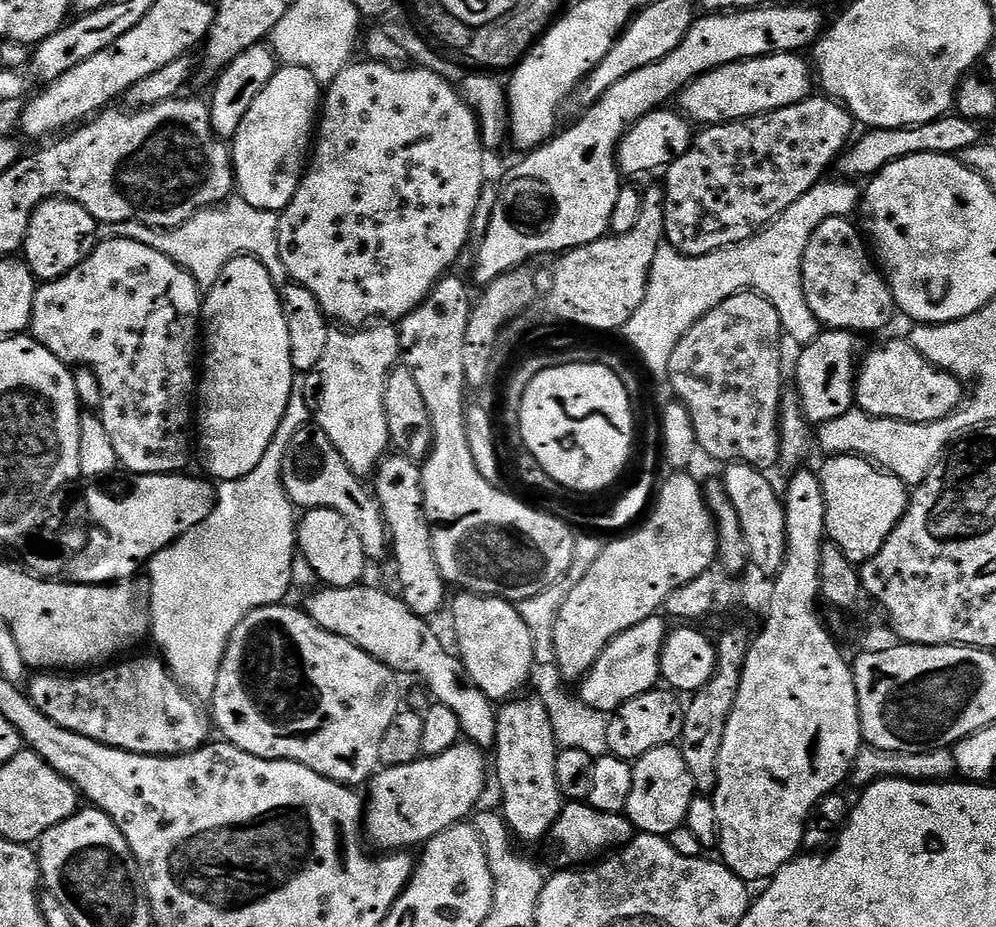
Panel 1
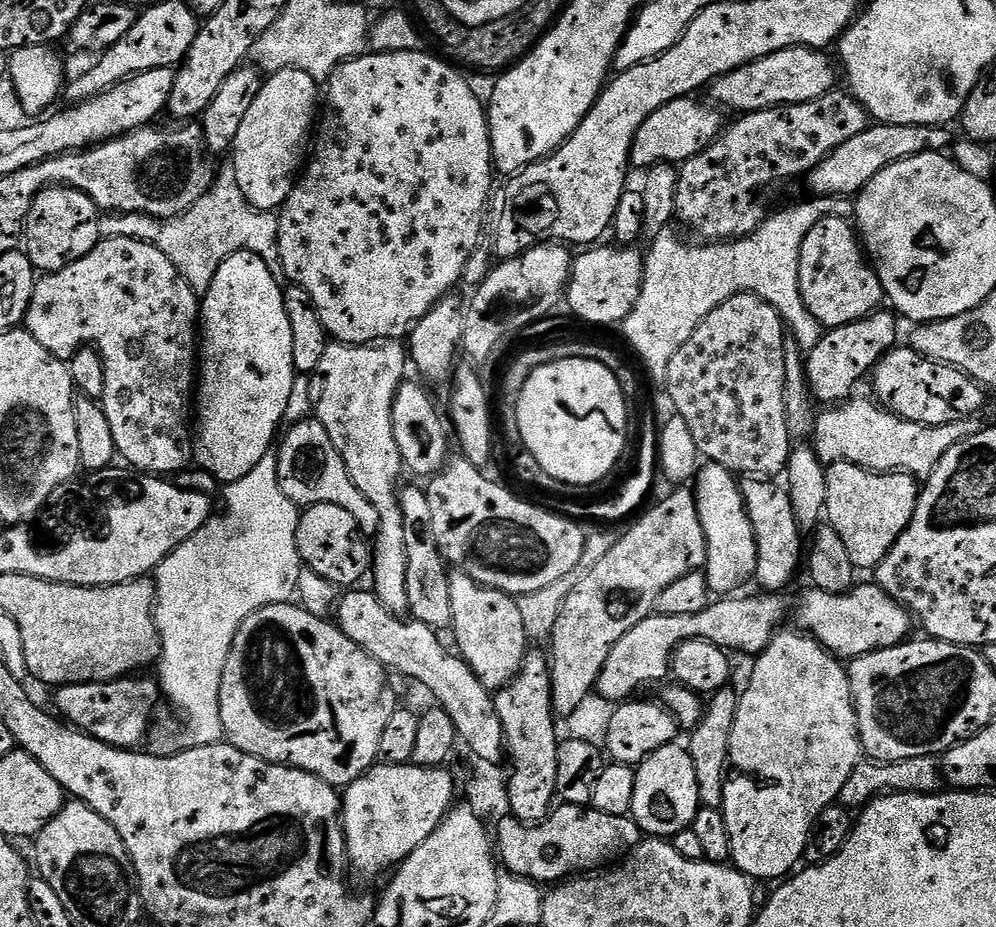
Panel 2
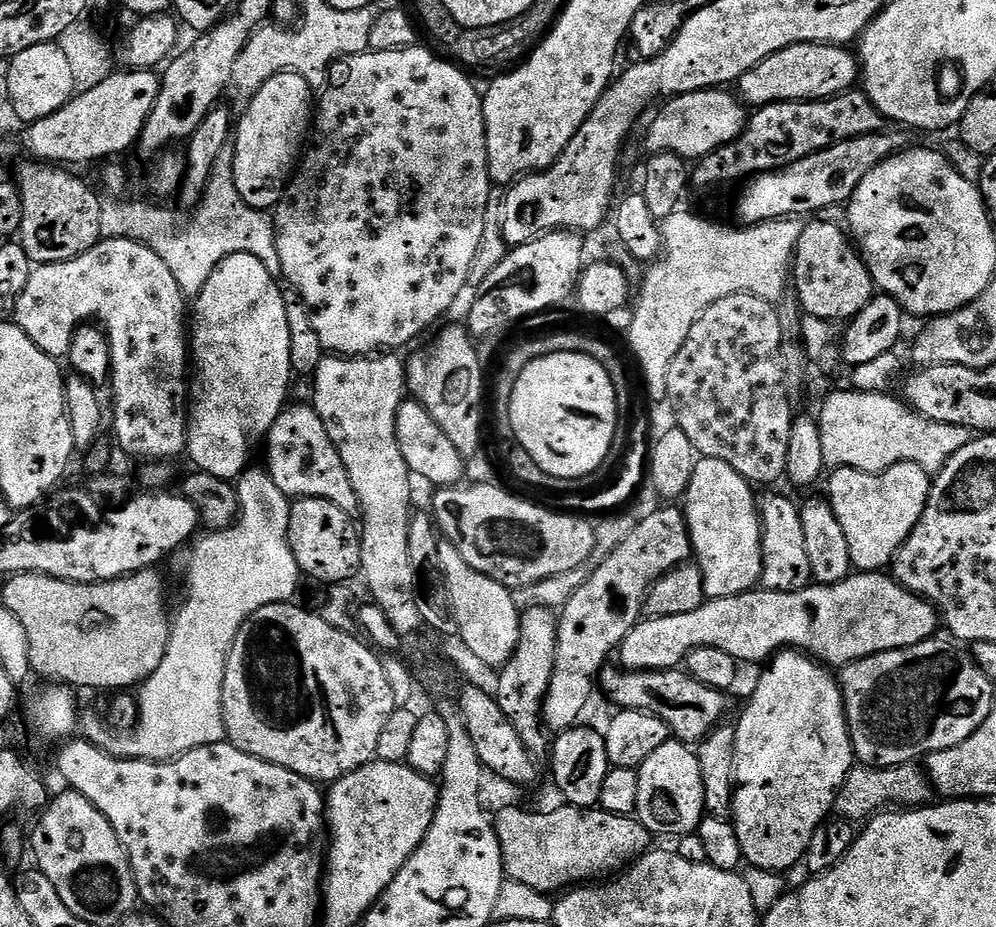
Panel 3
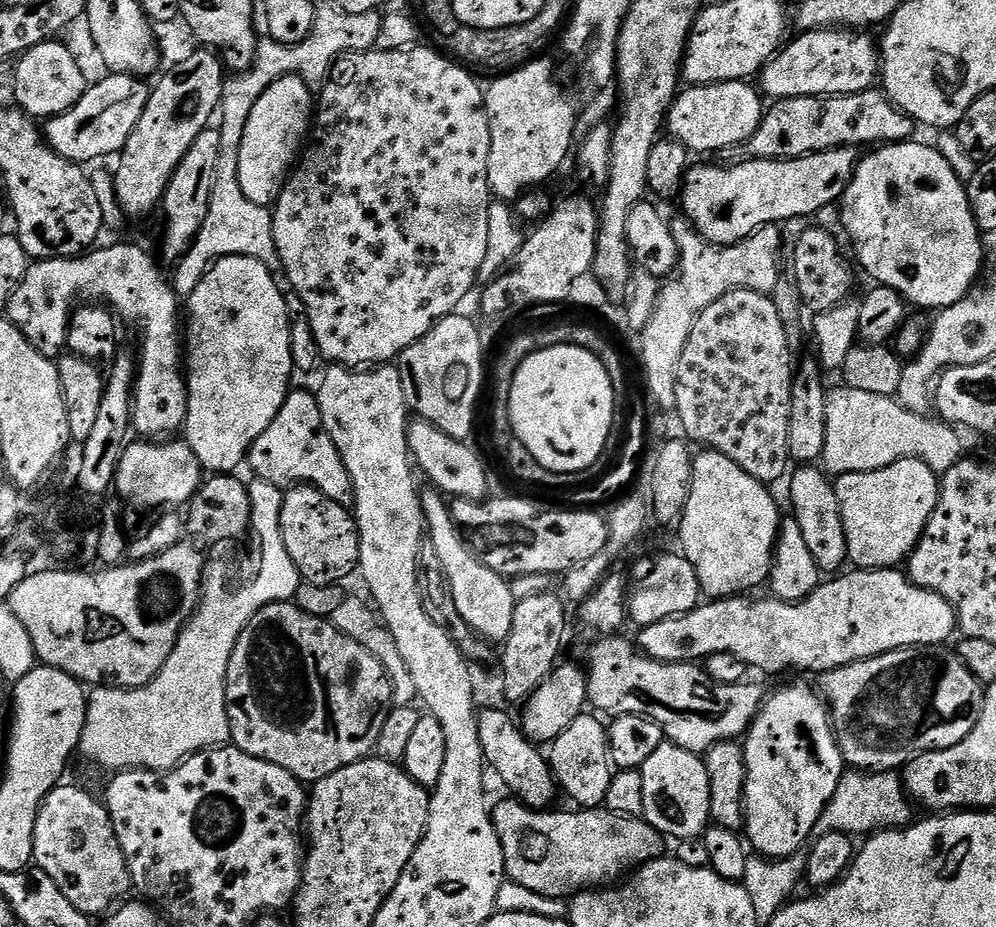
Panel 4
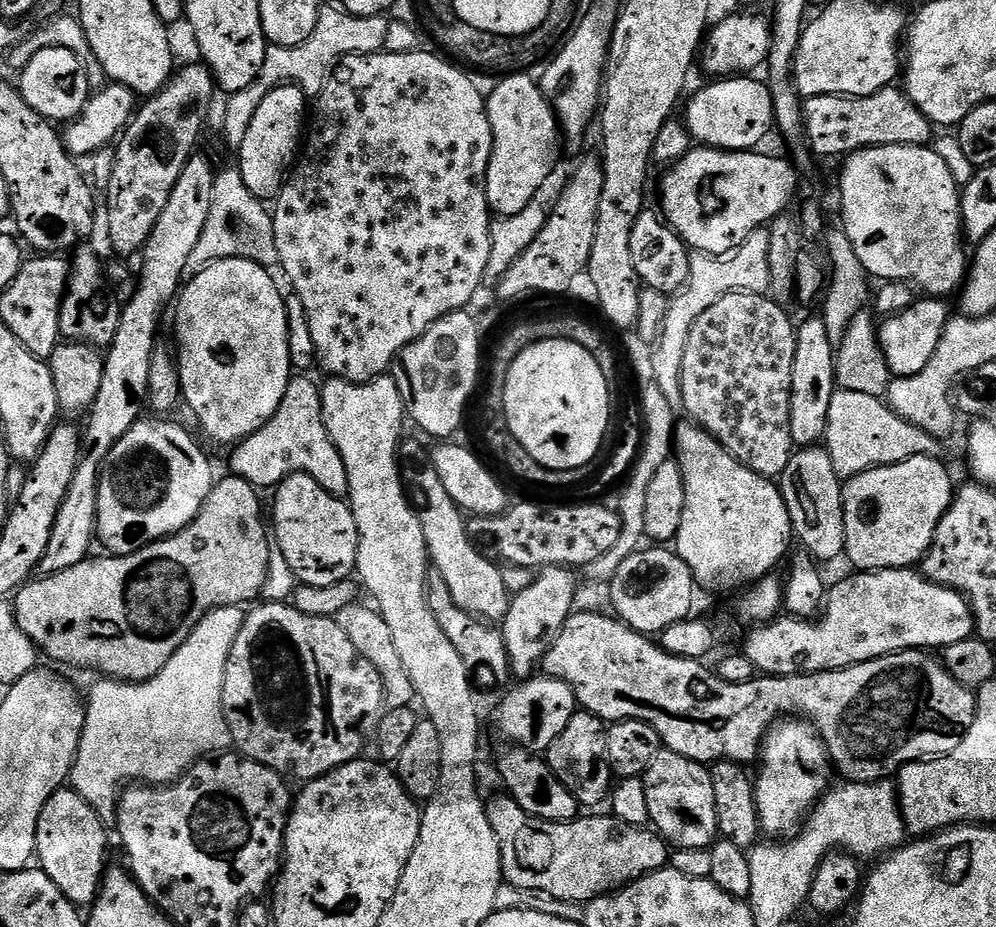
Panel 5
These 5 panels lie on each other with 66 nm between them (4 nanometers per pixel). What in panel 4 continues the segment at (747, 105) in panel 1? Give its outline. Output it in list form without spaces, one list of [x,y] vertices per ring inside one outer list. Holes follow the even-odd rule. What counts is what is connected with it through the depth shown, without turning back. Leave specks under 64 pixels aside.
[[[839,27],[800,32],[797,37],[793,44],[792,41],[785,43],[784,47],[765,64],[764,71],[759,73],[759,87],[765,97],[772,96],[773,101],[778,101],[791,100],[793,96],[845,96],[864,92],[877,83],[881,75],[881,53],[878,51],[877,41],[875,44],[868,34],[857,34],[855,31]]]

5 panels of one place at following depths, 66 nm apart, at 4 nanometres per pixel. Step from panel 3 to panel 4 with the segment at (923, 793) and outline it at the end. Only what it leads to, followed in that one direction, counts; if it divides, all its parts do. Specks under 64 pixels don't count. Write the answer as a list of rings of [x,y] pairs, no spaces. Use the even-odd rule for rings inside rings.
[[[845,771],[838,782],[838,790],[834,790],[834,798],[826,806],[819,827],[824,830],[835,830],[857,834],[875,834],[894,828],[906,828],[913,823],[913,801],[904,789],[904,782],[899,771],[861,772]]]

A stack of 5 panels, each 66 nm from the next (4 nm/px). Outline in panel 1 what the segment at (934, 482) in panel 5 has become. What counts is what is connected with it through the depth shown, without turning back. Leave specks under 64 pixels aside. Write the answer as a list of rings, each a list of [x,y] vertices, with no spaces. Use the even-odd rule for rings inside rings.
[[[833,456],[825,461],[824,469],[818,472],[826,498],[824,531],[827,539],[836,544],[852,564],[859,566],[882,550],[886,538],[890,538],[894,526],[904,517],[910,488],[863,456]]]

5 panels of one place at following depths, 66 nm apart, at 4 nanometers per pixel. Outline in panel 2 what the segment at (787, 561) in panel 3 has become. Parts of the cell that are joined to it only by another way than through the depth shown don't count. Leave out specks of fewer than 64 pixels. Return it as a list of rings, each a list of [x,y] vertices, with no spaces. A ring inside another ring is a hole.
[[[744,478],[739,481],[746,514],[756,535],[758,562],[754,580],[768,594],[780,594],[785,591],[783,588],[790,587],[806,556],[806,536],[794,514],[794,506],[790,506],[788,489],[783,483],[776,483],[780,482],[772,478]]]

